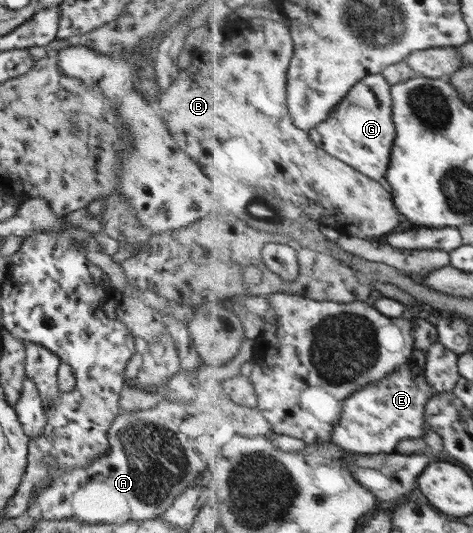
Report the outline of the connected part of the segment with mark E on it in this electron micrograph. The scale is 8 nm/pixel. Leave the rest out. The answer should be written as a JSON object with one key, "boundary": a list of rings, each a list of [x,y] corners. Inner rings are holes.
{"boundary":[[[412,359],[384,380],[369,384],[345,401],[332,441],[353,454],[392,454],[403,439],[425,439],[425,413],[429,401],[437,394],[429,385],[423,366]]]}

